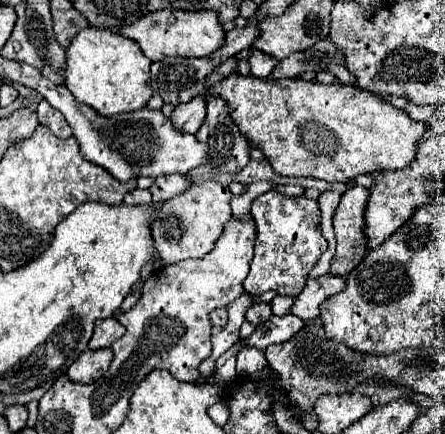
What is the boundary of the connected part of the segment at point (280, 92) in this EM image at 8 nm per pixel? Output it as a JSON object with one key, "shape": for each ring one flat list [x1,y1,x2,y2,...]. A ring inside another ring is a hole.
{"shape":[[230,74,216,82,212,92,228,102,230,116,240,132,260,146,280,176,310,176,330,184,352,184,360,174,398,170,414,160,414,150,428,130,428,124,412,120,380,96,346,84]]}

